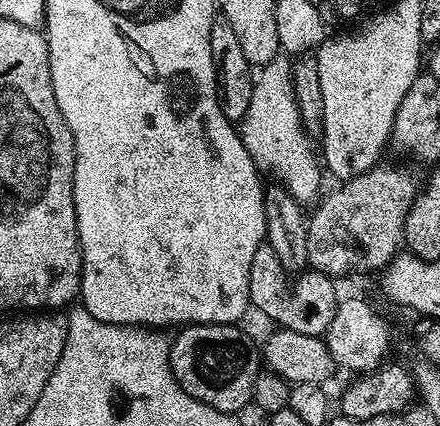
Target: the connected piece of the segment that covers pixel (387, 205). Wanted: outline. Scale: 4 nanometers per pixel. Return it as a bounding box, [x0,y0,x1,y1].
[306,163,418,279]

